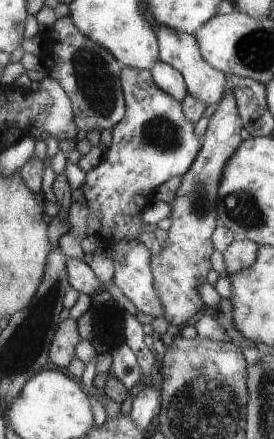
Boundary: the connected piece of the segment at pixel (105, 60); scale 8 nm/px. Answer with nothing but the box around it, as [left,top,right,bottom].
[43,17,127,133]

